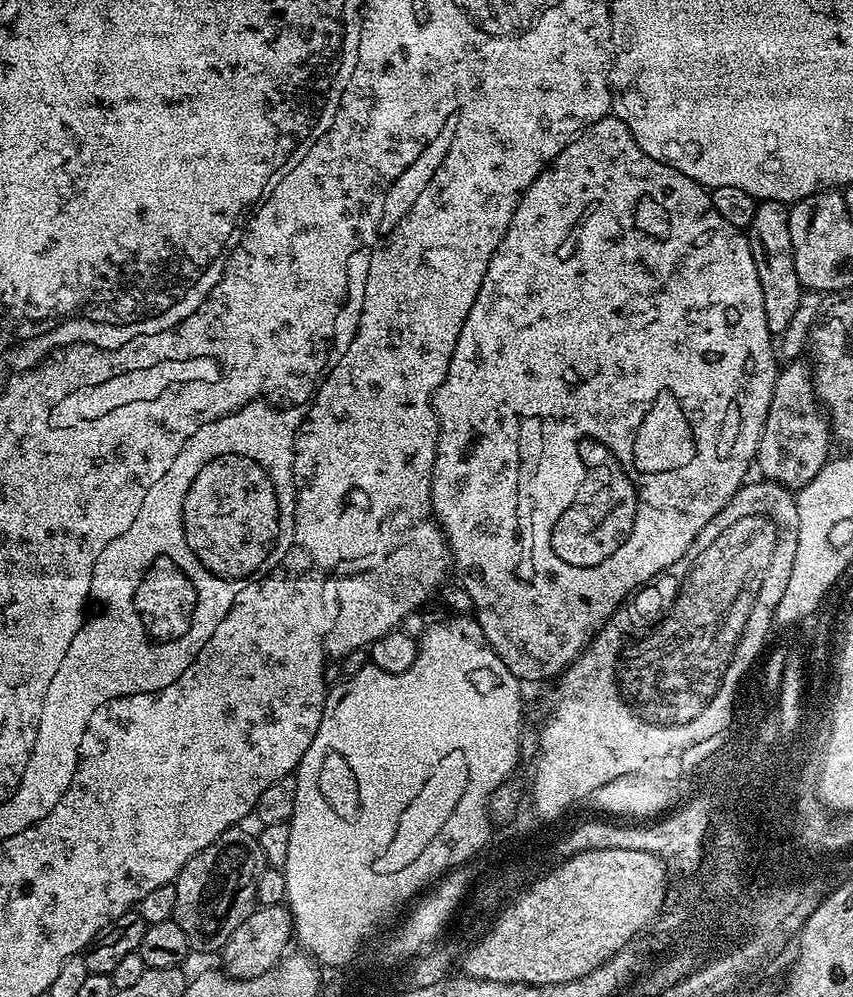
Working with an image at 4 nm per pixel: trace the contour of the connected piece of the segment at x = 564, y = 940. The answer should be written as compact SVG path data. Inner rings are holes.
M587 849L585 852L576 852L569 855L565 859L563 868L559 868L559 871L552 873L552 876L548 876L547 879L540 880L539 884L536 884L535 888L531 888L527 895L517 895L515 897L513 906L507 908L507 911L503 911L502 918L492 924L495 931L469 956L468 970L472 972L472 975L488 976L500 980L557 981L580 976L580 973L588 972L593 964L603 960L604 956L608 955L608 952L612 952L613 948L618 948L624 942L624 939L632 935L633 929L638 928L640 924L644 924L644 921L652 916L653 909L657 908L657 904L660 904L663 881L662 859L654 853L626 849Z

